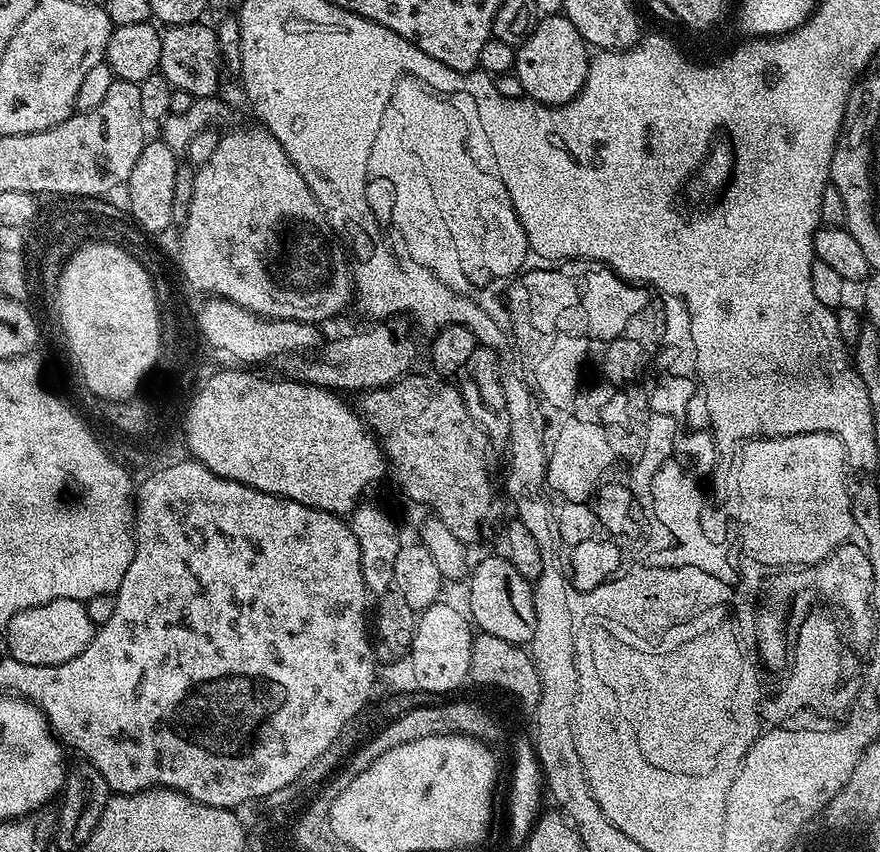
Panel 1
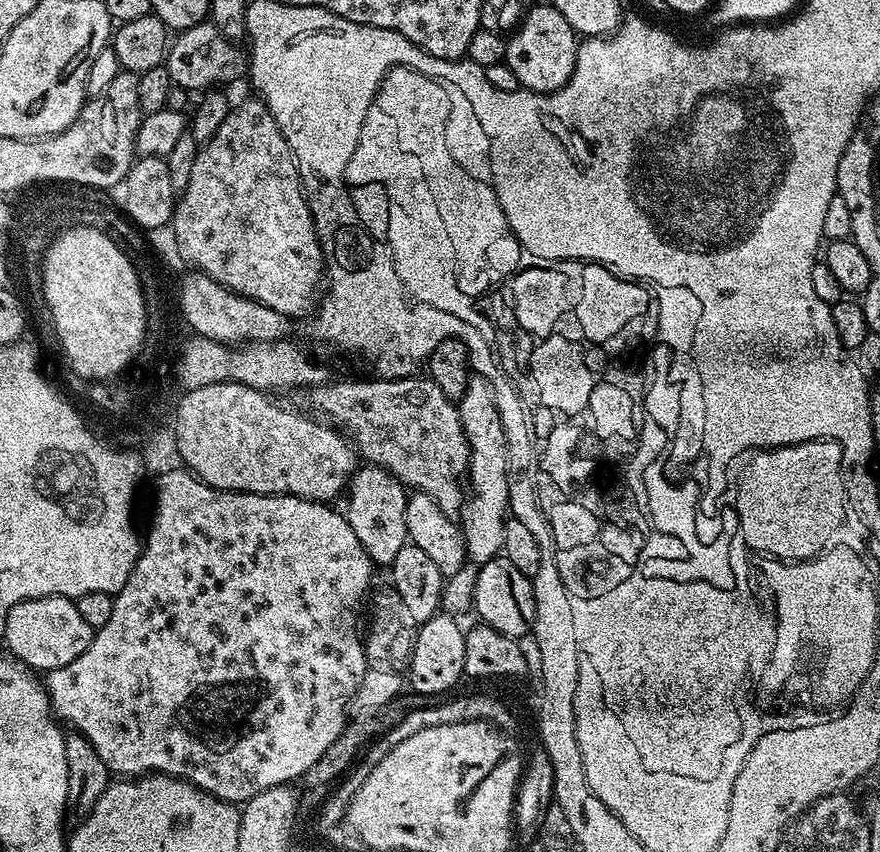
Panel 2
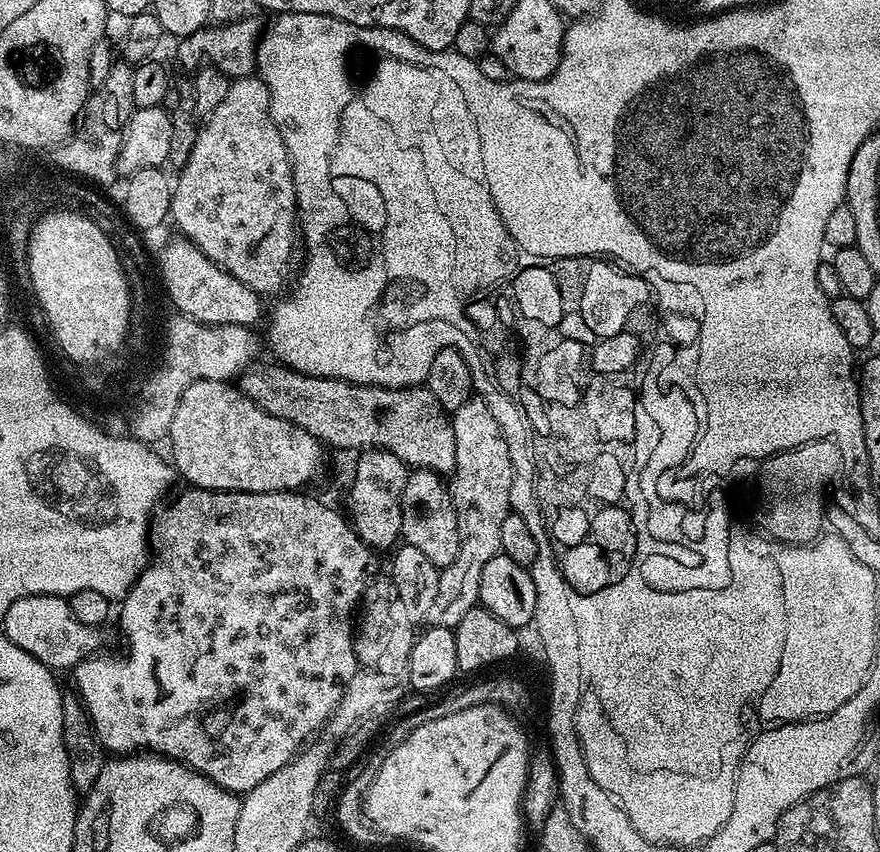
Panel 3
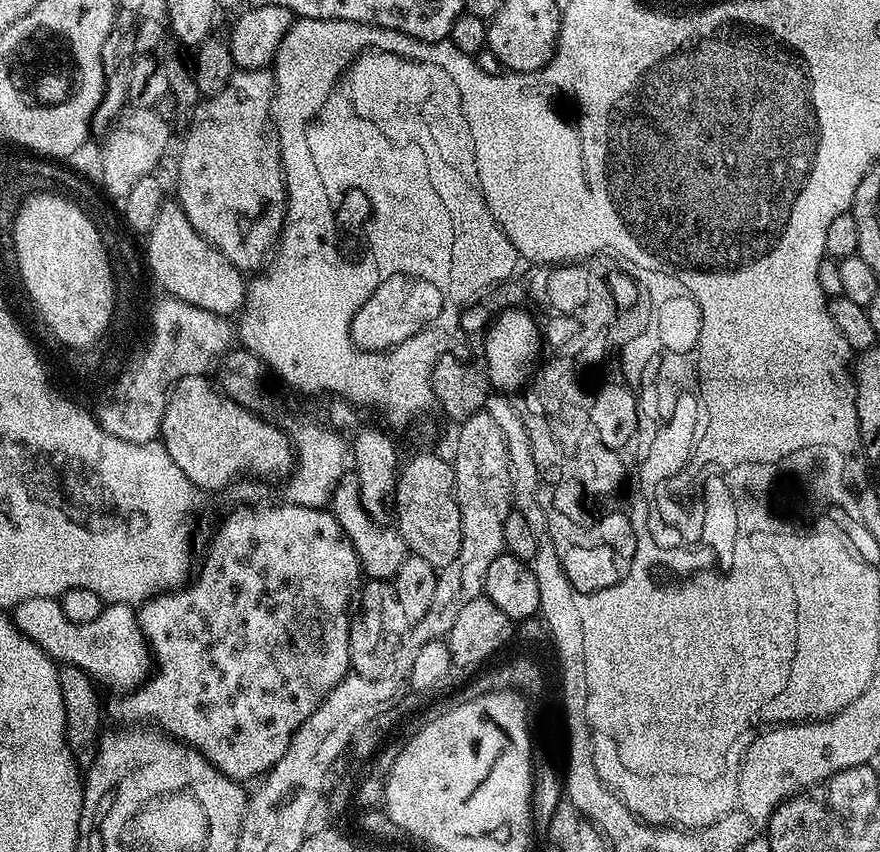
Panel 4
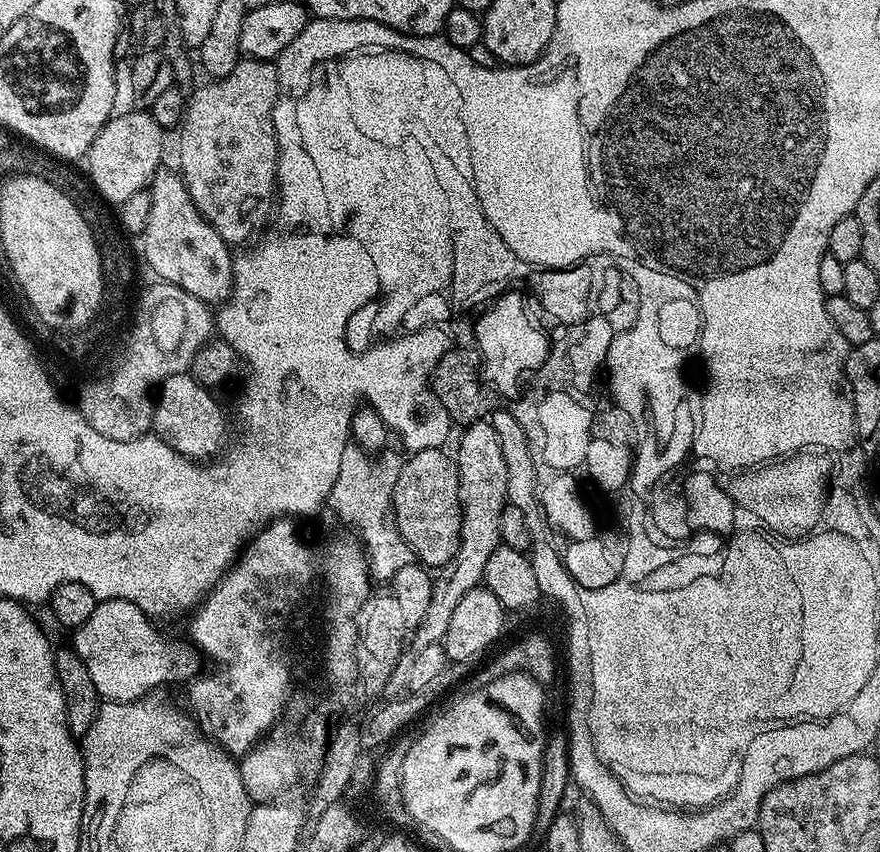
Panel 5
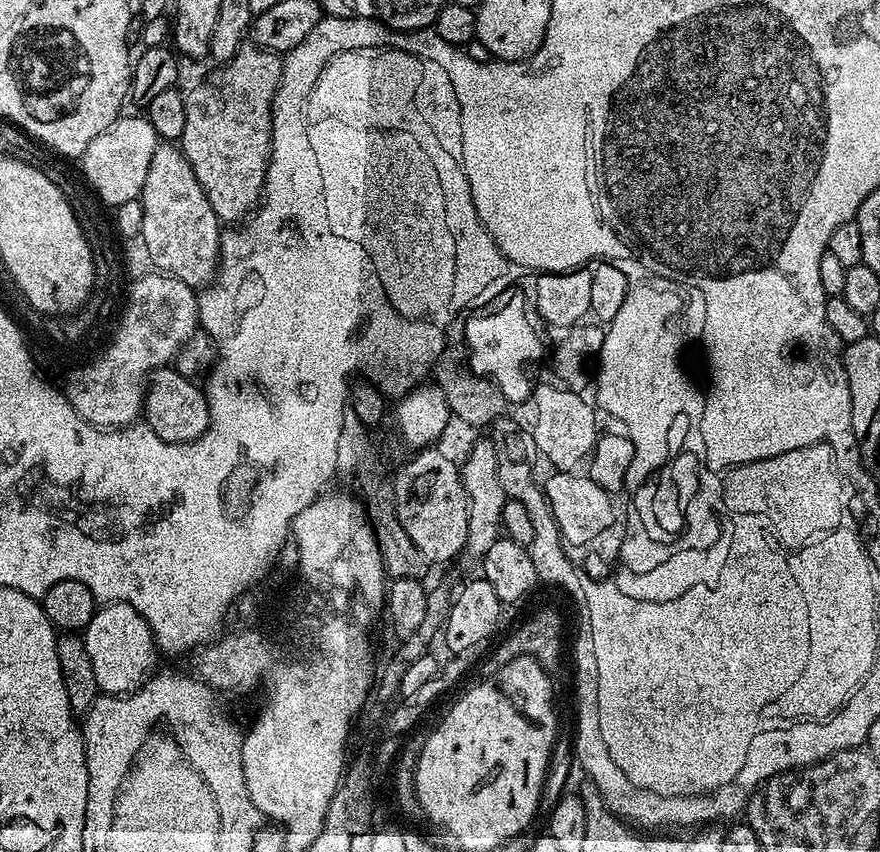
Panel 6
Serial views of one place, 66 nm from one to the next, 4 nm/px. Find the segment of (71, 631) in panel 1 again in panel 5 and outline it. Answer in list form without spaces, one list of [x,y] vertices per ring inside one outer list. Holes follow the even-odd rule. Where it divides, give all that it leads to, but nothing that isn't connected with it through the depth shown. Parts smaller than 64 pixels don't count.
[[[102,600],[81,628],[71,633],[70,647],[86,662],[101,701],[125,704],[142,700],[163,684],[191,682],[201,675],[202,653],[195,644],[164,640],[153,621],[134,602]]]

